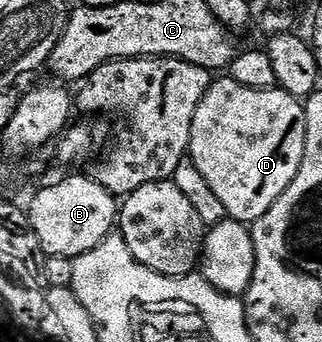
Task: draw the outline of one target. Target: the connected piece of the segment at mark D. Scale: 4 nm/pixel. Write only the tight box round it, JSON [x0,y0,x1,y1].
[188,78,306,226]

